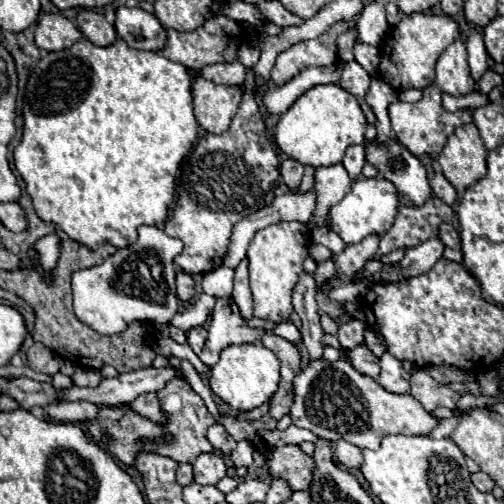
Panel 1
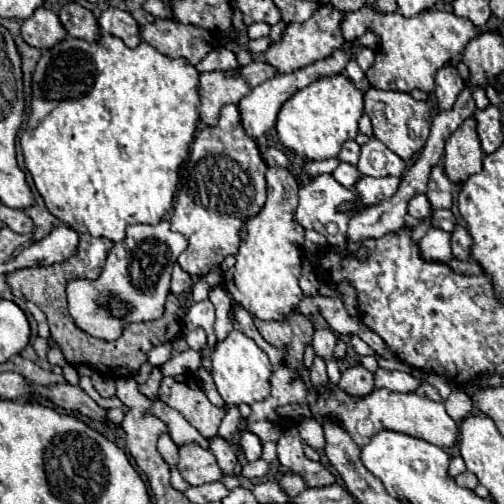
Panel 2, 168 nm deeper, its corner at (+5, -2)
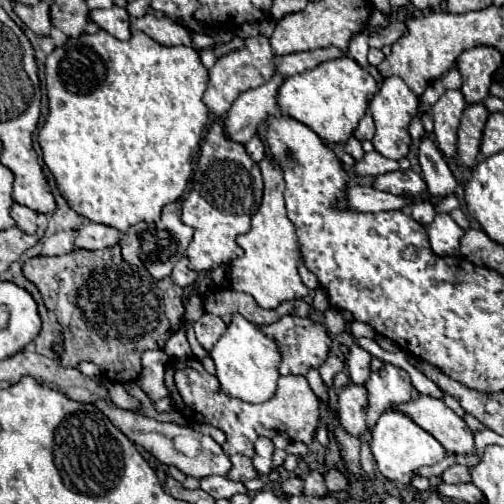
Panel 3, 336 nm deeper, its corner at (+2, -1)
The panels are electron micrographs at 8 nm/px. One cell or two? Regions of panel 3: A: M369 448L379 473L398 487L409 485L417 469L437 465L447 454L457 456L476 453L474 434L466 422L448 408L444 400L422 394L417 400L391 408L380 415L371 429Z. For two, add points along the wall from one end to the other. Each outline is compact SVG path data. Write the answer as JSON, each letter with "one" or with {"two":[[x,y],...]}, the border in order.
{"A":{"two":[[392,408],[398,408],[405,412],[419,426],[424,428],[447,453]]}}

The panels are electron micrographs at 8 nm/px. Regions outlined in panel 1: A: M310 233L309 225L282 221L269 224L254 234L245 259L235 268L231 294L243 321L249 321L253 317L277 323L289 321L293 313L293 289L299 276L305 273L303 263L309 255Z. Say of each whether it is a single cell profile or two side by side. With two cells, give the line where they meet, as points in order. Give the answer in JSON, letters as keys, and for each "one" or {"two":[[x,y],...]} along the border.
{"A":{"two":[[245,258],[247,261],[248,285],[252,297],[253,316]]}}

